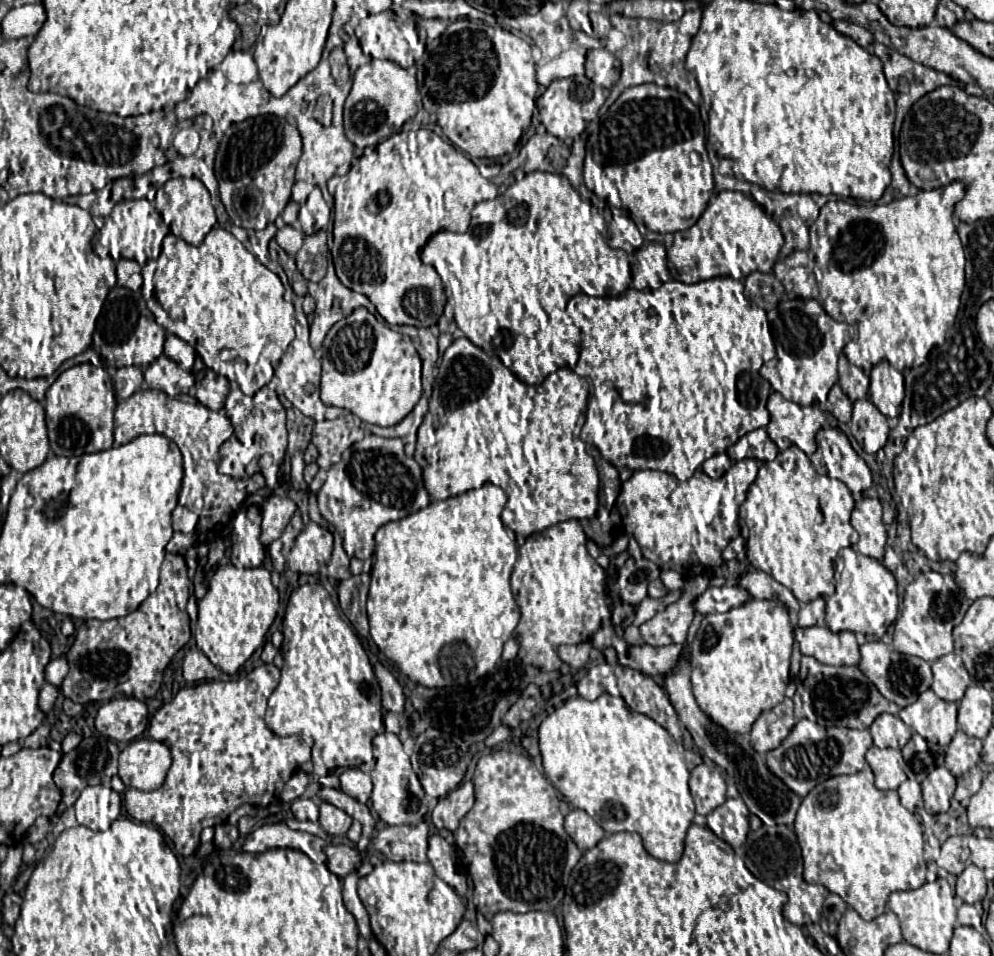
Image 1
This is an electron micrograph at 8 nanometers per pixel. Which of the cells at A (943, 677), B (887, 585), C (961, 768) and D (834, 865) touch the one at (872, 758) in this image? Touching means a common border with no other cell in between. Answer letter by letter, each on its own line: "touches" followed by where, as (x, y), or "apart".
A: apart
B: apart
C: apart
D: touches (884, 790)

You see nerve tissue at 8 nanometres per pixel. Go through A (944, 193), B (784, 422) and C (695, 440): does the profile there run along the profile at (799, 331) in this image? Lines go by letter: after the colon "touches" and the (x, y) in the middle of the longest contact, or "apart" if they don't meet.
A: touches (838, 321)
B: touches (798, 403)
C: touches (771, 334)

